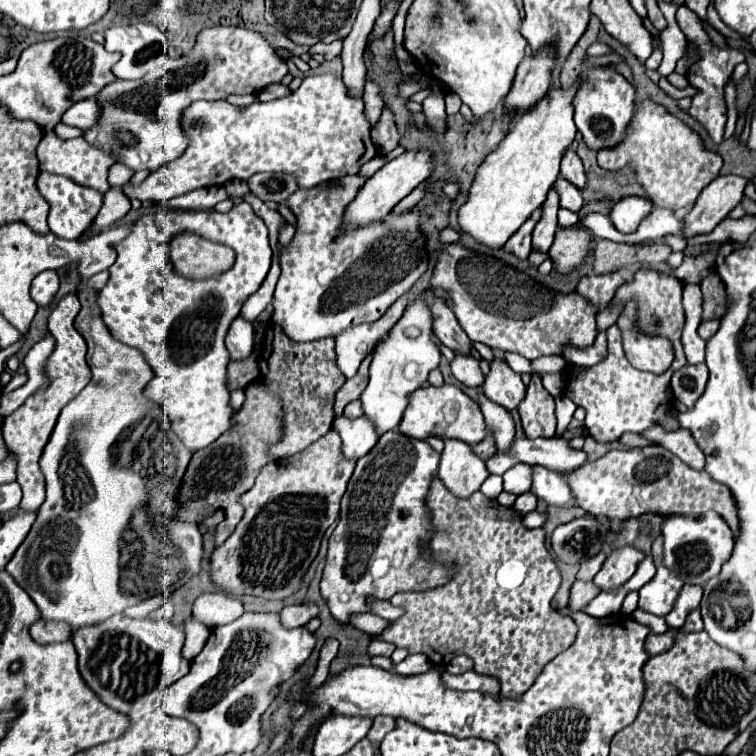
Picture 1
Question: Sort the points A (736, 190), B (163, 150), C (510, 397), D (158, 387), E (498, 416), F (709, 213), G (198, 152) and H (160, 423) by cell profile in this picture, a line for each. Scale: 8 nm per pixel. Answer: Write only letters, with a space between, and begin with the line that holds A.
A F
B
C
D
E
G
H

